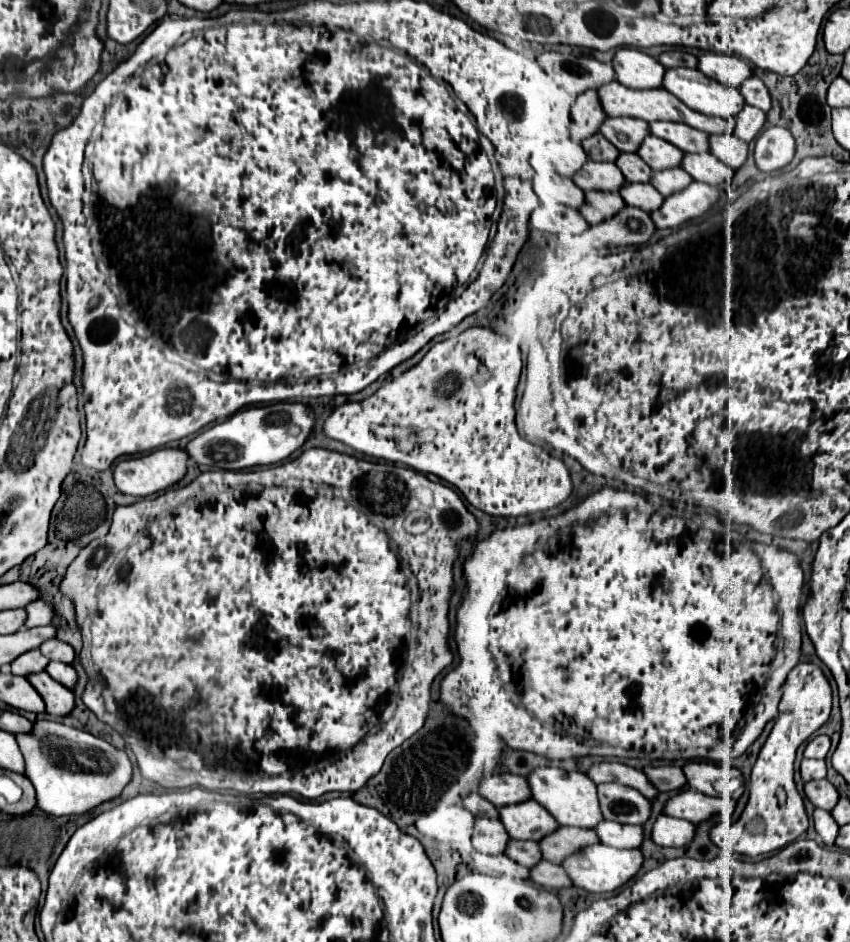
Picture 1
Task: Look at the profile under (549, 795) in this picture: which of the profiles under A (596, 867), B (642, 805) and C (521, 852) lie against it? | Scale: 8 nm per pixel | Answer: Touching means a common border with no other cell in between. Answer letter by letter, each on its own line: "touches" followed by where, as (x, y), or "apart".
A: apart
B: touches (599, 802)
C: apart

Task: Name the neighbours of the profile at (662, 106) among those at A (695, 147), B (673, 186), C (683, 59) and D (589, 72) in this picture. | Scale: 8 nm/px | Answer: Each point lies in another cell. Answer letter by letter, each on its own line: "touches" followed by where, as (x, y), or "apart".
A: touches (682, 123)
B: apart
C: apart
D: touches (606, 84)

